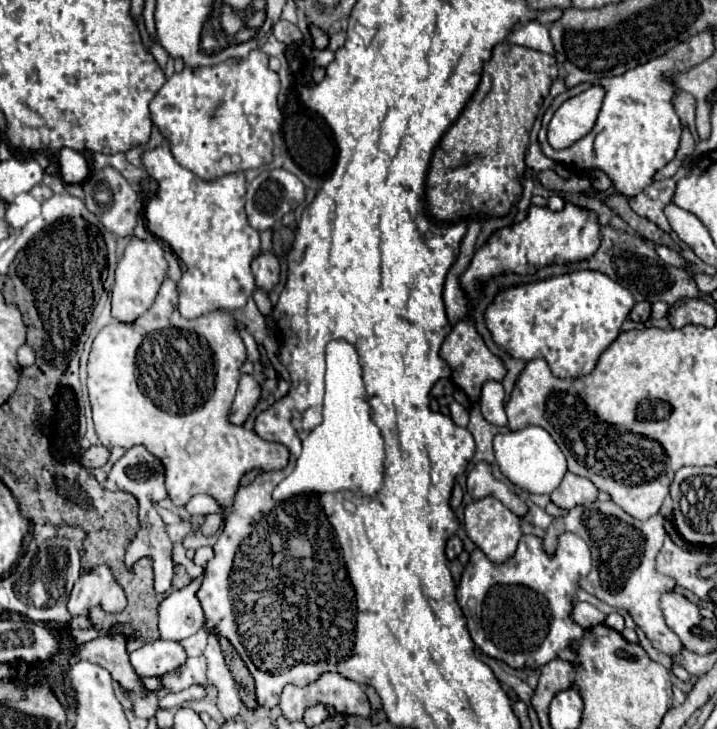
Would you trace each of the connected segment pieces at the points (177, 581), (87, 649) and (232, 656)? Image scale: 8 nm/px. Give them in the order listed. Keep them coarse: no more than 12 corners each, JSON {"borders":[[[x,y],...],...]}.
{"borders":[[[175,566],[171,592],[191,582],[183,566]],[[107,634],[73,654],[109,670],[131,692],[143,684],[131,668],[123,634]],[[221,638],[221,650],[247,710],[257,710],[255,684],[247,666]]]}

